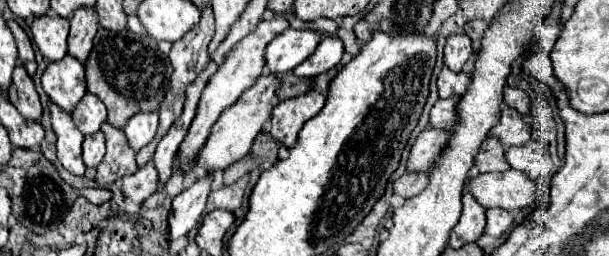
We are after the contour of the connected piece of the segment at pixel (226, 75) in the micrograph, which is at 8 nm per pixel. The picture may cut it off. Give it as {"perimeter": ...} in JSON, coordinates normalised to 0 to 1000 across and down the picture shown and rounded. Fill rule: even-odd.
{"perimeter":[[[450,66],[450,74],[440,74],[440,82],[437,74],[427,82],[424,105],[411,137],[404,137],[397,160],[391,160],[381,184],[381,199],[371,215],[368,246],[358,254],[358,277],[345,301],[345,316],[338,324],[338,340],[332,355],[332,379],[328,379],[328,402],[325,402],[325,441],[322,441],[322,457],[315,473],[315,496],[312,496],[302,559],[299,559],[299,574],[296,574],[296,637],[299,637],[299,668],[302,676],[315,668],[315,637],[322,621],[322,590],[335,566],[335,543],[342,535],[342,512],[351,488],[351,473],[361,457],[361,441],[371,418],[384,410],[394,387],[394,371],[407,340],[414,340],[417,316],[427,301],[427,285],[433,270],[433,191],[437,191],[437,176],[453,137],[460,137],[470,105],[473,105],[473,82],[466,66]]]}

